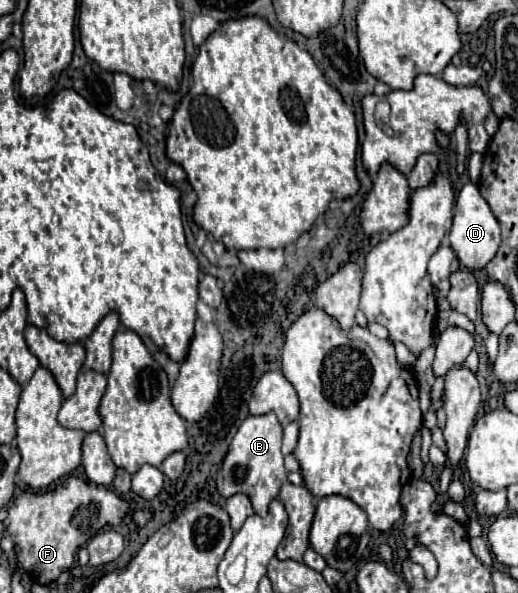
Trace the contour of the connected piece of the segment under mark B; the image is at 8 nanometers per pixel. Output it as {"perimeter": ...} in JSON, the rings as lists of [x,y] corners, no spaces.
{"perimeter":[[[274,412],[262,416],[248,416],[238,428],[234,440],[230,442],[228,454],[220,468],[220,482],[216,480],[216,484],[220,486],[220,494],[228,498],[234,492],[244,492],[250,498],[254,512],[258,516],[264,516],[270,500],[278,496],[278,490],[286,480],[280,444],[282,444],[282,426]]]}

